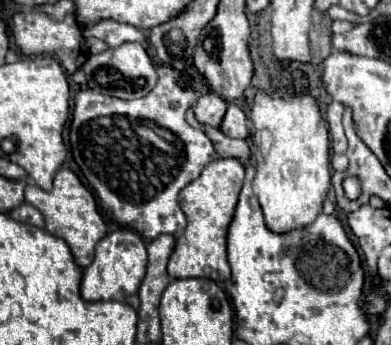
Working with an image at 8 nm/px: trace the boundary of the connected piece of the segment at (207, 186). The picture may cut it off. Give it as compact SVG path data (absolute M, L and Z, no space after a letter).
M217 158L197 180L185 186L179 194L181 208L187 214L187 228L177 236L175 250L169 258L167 272L171 278L211 278L217 284L231 276L227 262L227 230L235 214L237 198L245 180L245 166L237 158Z

